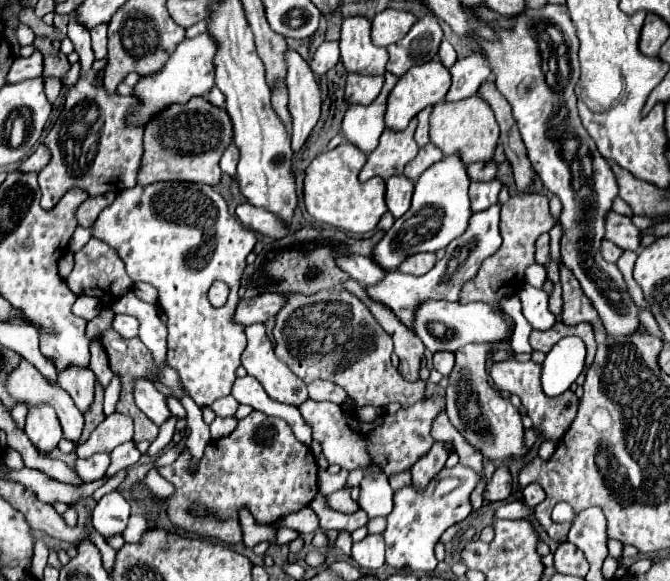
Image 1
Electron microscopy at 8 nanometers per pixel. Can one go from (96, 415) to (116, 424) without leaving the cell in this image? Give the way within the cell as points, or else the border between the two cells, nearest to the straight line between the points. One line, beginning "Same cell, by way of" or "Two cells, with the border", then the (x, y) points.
Two cells, with the border (78, 444), (86, 441), (89, 435), (97, 428), (97, 425), (102, 423), (106, 417)

